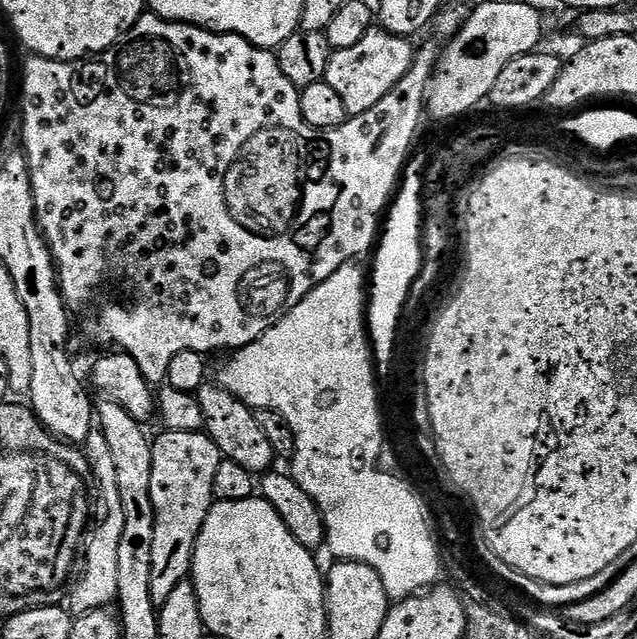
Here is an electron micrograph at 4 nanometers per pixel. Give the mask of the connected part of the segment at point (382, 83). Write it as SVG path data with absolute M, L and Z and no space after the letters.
M376 26L354 46L332 51L325 82L333 86L341 102L345 102L348 117L373 110L373 106L377 106L377 102L381 102L381 98L385 98L385 94L389 94L389 90L401 82L401 78L405 78L413 63L411 43L406 36L395 36L392 32L386 32L382 26Z

